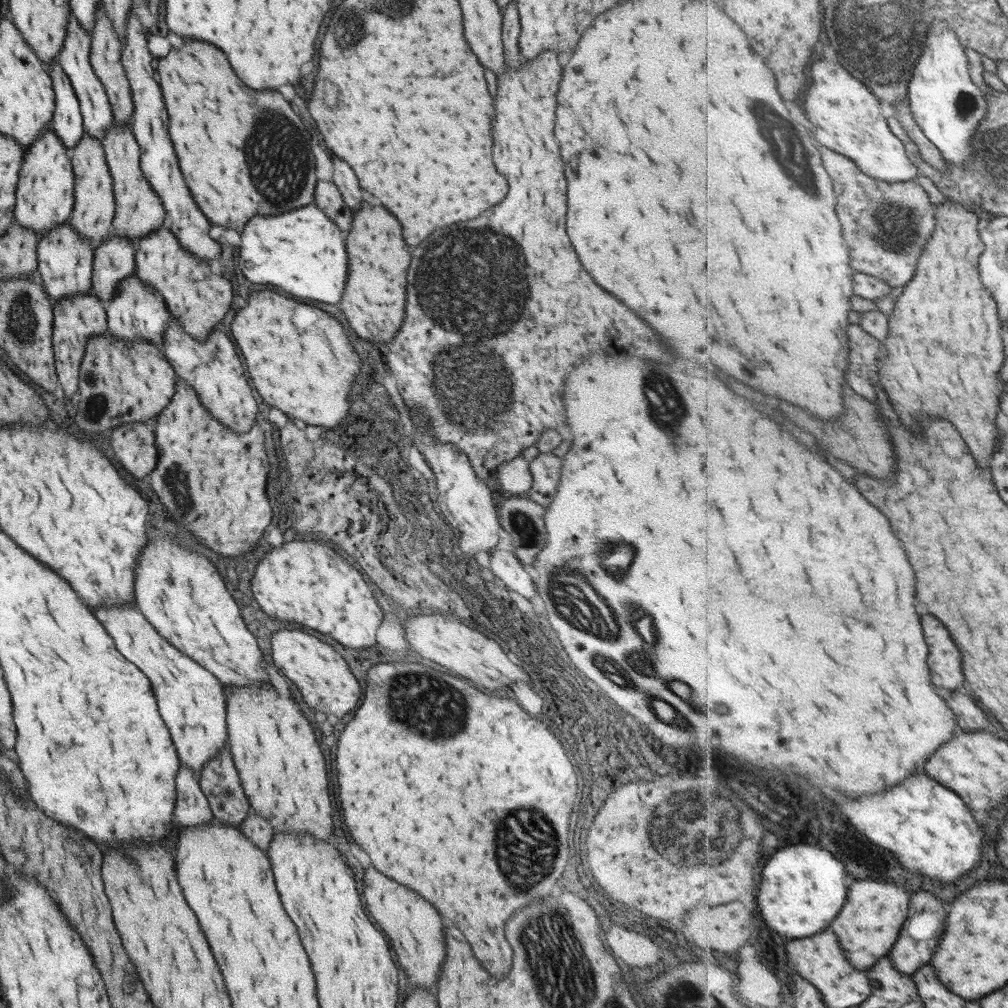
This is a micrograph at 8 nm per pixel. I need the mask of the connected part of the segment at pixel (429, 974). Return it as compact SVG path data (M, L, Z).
M374 868L366 872L364 886L366 890L362 892L362 898L370 908L370 916L390 938L390 944L396 951L400 968L408 977L408 983L416 988L432 988L432 984L438 980L440 966L444 962L444 948L446 948L446 940L442 932L444 924L440 920L438 910L430 902L420 898L416 892L382 876Z

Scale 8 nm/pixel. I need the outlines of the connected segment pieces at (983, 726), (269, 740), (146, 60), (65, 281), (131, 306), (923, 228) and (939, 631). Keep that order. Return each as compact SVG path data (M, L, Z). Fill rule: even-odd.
M948 692L944 698L948 698L948 704L956 710L962 724L972 724L972 732L980 732L980 730L996 732L998 730L998 726L988 718L988 714L968 694Z
M269 682L255 686L233 686L227 697L227 745L231 750L234 766L240 777L244 794L251 808L255 808L260 816L272 822L274 832L296 830L301 834L314 834L317 840L326 840L328 834L334 832L332 826L332 800L328 790L328 772L326 760L318 746L318 740L312 732L312 726L302 715L292 696L280 697Z
M138 4L130 5L130 11L128 11L126 39L124 39L125 47L121 53L121 63L126 72L126 78L129 80L131 97L135 106L131 130L136 143L140 146L140 168L143 170L143 175L147 178L152 190L161 198L167 216L164 225L170 227L175 237L179 239L180 246L183 246L186 250L191 250L192 254L202 260L219 258L222 247L218 241L208 235L212 224L196 204L190 189L186 186L184 178L182 178L182 172L178 168L176 151L172 140L170 140L168 128L166 128L166 122L168 122L166 106L164 106L164 100L162 100L160 86L154 80L154 68L150 64L152 54L148 52L148 36L151 35L151 32L149 29L143 28L134 13L134 8L137 6Z
M69 221L63 222L56 228L45 232L39 236L39 243L37 244L37 277L42 280L41 285L43 291L47 294L47 297L54 302L59 298L74 298L79 294L88 294L91 292L92 283L92 269L93 269L93 250L91 244L80 236L71 227Z
M135 273L117 286L113 299L106 302L105 311L109 334L115 335L115 338L121 338L121 340L135 340L136 342L142 338L155 344L161 352L165 352L164 335L172 316L162 295L151 286L143 284Z
M822 148L822 150L824 150L825 166L828 167L829 173L836 181L840 220L844 222L844 234L847 245L850 245L852 266L856 267L857 271L881 278L892 287L910 285L915 280L924 249L934 237L936 225L938 225L938 208L932 202L932 198L928 196L924 186L916 180L908 182L880 180L866 174L859 163L854 162L848 155L844 156L831 148ZM864 229L874 234L873 237L859 238L859 234Z
M934 614L924 616L928 644L932 646L932 676L938 686L958 690L964 682L964 660L950 630Z

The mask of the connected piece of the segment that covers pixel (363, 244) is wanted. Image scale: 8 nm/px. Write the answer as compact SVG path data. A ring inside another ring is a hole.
M364 202L358 212L354 212L352 228L345 236L345 247L348 255L348 286L344 288L344 298L340 300L342 312L348 318L354 332L362 338L384 342L384 348L395 337L405 317L407 278L406 270L410 266L410 248L406 246L402 238L402 226L400 222L386 212L382 206L372 206L370 202Z

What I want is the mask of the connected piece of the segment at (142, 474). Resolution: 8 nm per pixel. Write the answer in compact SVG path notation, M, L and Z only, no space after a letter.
M128 422L110 433L116 462L135 479L148 478L158 462L152 422Z

